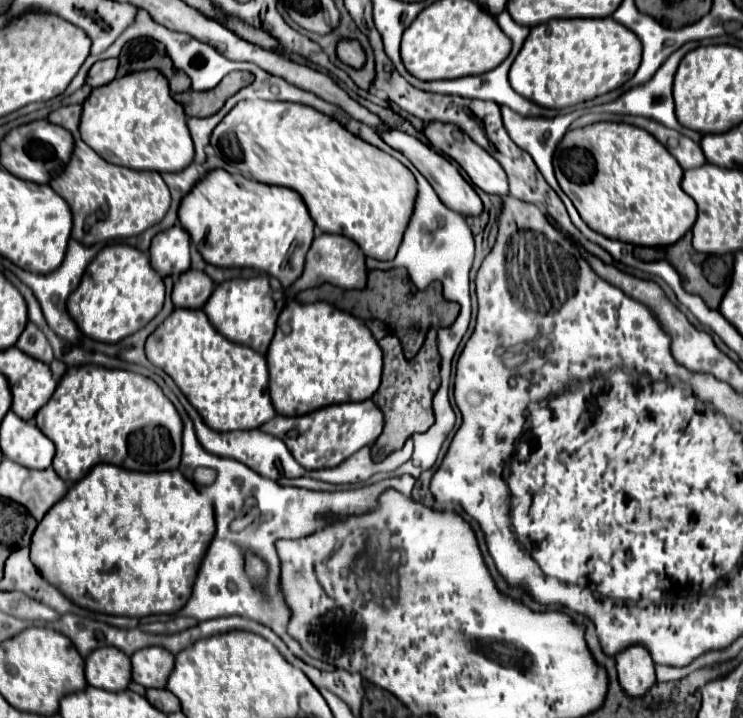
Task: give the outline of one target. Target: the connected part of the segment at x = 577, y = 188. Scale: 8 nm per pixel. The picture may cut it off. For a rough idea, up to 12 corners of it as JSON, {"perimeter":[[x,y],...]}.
{"perimeter":[[569,130],[555,176],[591,230],[671,246],[697,220],[651,134]]}

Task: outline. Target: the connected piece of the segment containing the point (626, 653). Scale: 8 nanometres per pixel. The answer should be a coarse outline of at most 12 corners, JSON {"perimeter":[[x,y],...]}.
{"perimeter":[[641,646],[615,660],[621,690],[643,698],[655,686],[651,654]]}

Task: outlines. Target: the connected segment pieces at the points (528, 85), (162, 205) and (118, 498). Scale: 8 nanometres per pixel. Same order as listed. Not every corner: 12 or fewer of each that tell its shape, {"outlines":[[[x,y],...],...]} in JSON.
{"outlines":[[[613,18],[531,28],[511,88],[567,108],[625,84],[641,42]],[[81,138],[49,186],[85,246],[137,236],[171,206],[159,172]],[[97,464],[31,560],[77,606],[189,600],[213,502],[179,470]]]}

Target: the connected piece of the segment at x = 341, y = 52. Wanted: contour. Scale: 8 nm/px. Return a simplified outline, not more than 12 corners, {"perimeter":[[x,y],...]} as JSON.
{"perimeter":[[341,40],[337,56],[341,62],[361,70],[365,52],[357,40]]}

